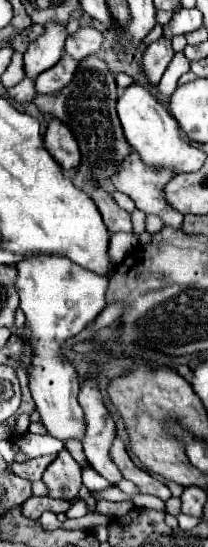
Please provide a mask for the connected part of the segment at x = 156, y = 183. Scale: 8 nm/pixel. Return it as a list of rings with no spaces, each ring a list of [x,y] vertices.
[[[132,152],[112,177],[112,183],[118,191],[126,193],[140,211],[158,215],[164,221],[164,227],[180,229],[184,217],[164,199],[164,185],[172,177],[174,171],[170,171],[170,167],[146,167],[139,155]]]

